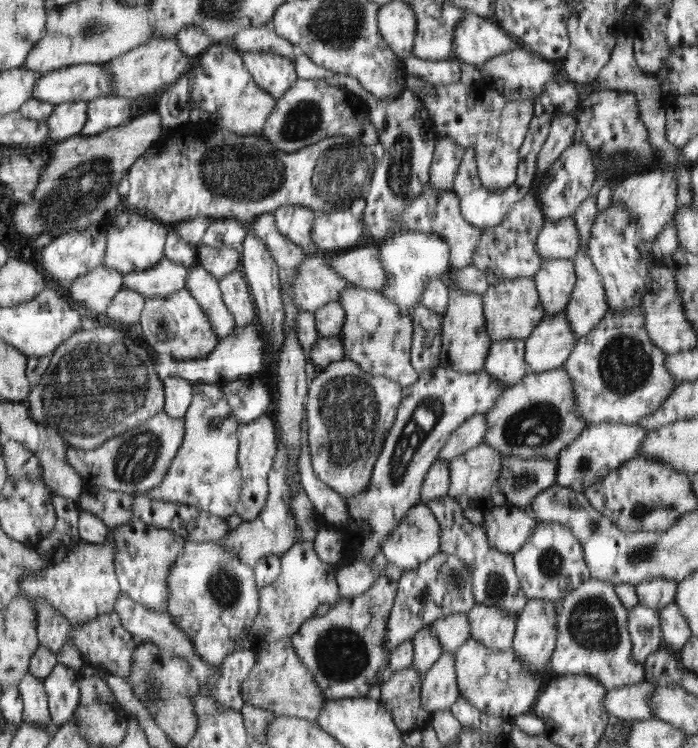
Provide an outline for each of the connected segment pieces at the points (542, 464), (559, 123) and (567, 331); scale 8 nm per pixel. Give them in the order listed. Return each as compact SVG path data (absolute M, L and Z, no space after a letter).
M502 457L497 488L507 505L524 509L534 498L556 483L557 463L542 457Z
M562 113L552 116L548 137L537 156L537 172L548 170L548 167L562 154L562 152L573 144L574 134L574 114Z
M566 310L545 317L525 341L525 361L534 373L562 368L576 341Z

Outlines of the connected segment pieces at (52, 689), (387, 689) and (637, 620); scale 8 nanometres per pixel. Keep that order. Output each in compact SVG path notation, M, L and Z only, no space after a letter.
M56 663L52 672L46 676L43 684L49 701L49 713L54 724L64 724L75 714L80 702L80 681L83 674Z
M410 666L400 672L389 673L377 689L381 704L390 710L402 732L423 729L431 720L430 712L424 710L420 702L421 688L422 677Z
M638 604L627 612L627 627L634 660L643 665L646 658L663 644L659 612Z

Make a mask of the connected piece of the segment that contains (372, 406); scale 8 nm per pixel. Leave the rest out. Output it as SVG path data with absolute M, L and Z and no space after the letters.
M342 359L324 366L320 375L310 380L307 390L306 422L308 422L308 446L312 458L311 466L316 477L344 498L361 494L369 486L373 467L384 448L390 427L397 420L401 408L404 388L399 382L386 376L374 376L362 372L356 362Z

